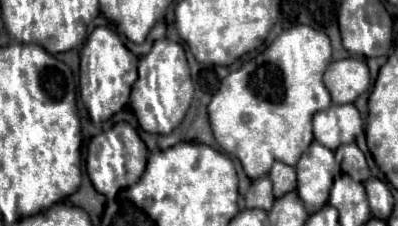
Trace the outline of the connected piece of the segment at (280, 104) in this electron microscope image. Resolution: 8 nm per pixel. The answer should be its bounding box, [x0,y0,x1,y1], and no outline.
[209,25,331,179]

